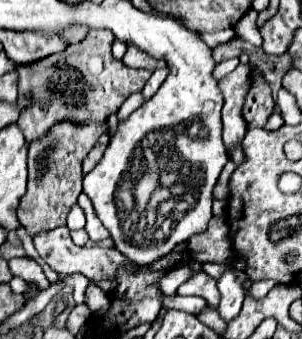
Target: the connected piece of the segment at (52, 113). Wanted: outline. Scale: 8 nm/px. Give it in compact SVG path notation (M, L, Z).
M90 30L82 42L70 44L60 54L52 54L28 66L16 66L16 72L20 74L20 94L30 92L34 100L18 120L28 142L42 138L44 132L62 120L72 120L76 124L106 122L106 118L114 114L130 94L144 88L152 72L134 70L120 60L114 60L110 52L112 40L114 36L110 30Z

